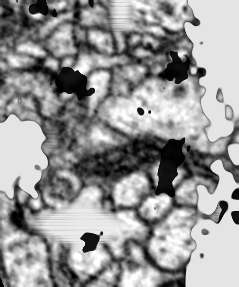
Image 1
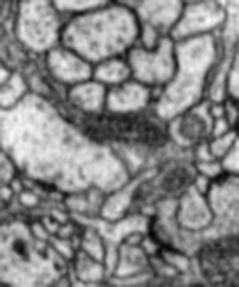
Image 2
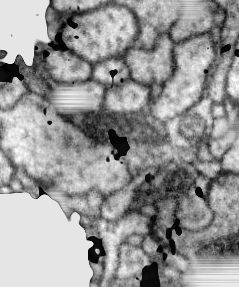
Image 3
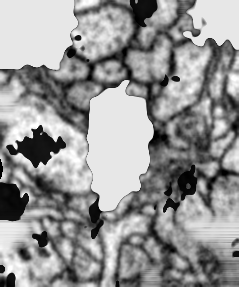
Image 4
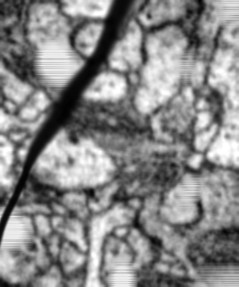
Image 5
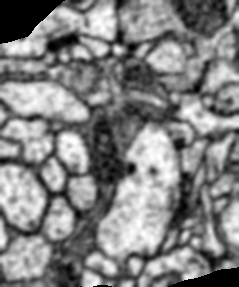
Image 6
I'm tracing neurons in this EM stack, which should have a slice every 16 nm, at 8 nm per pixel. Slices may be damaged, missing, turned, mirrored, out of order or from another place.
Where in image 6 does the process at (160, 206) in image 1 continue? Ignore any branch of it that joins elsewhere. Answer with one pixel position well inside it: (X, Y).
(53, 174)

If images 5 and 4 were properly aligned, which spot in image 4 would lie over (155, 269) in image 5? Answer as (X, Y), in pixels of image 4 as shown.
(171, 276)

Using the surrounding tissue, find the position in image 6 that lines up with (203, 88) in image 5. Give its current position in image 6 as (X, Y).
(47, 58)

